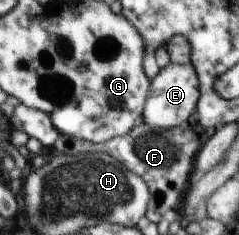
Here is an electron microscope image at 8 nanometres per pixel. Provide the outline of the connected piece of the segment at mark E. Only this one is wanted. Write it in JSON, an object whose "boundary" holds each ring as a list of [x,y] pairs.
{"boundary":[[[170,63],[152,79],[152,89],[145,108],[144,122],[154,128],[171,129],[171,127],[180,126],[195,111],[195,107],[198,107],[200,97],[200,78],[194,65]]]}

